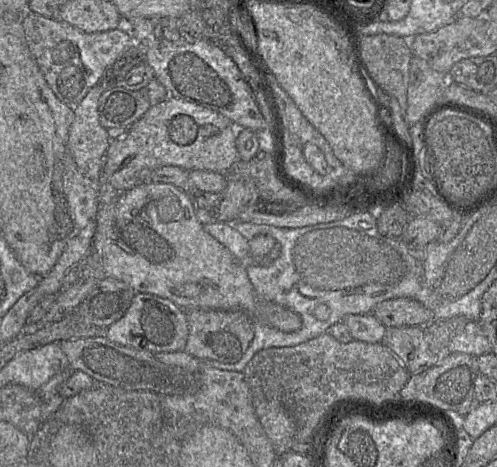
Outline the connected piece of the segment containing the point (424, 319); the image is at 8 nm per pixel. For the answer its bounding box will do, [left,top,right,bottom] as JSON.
[371,298,434,328]

